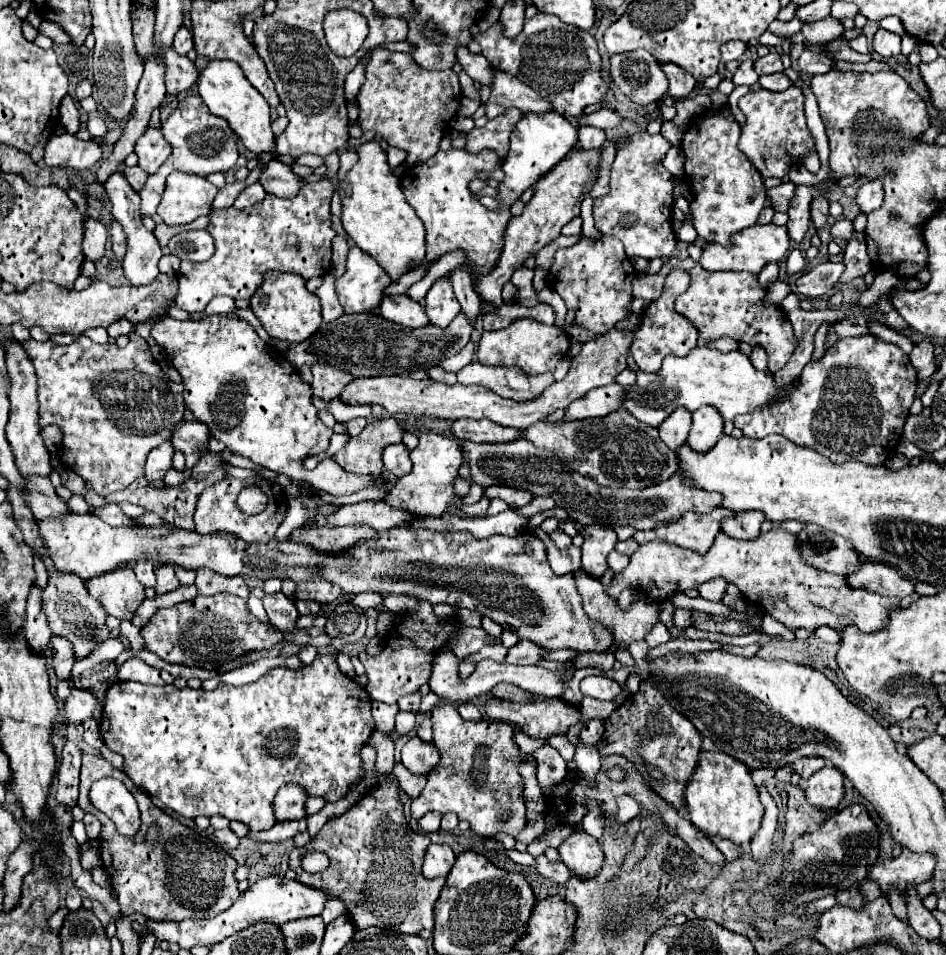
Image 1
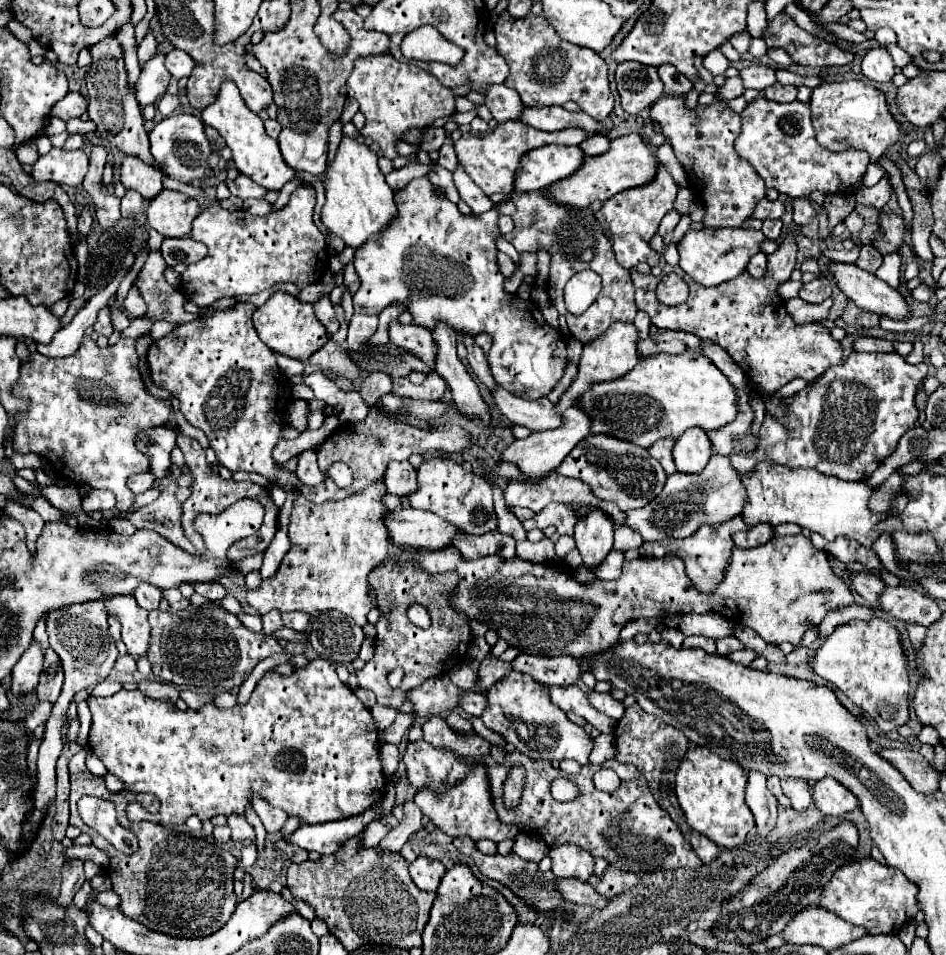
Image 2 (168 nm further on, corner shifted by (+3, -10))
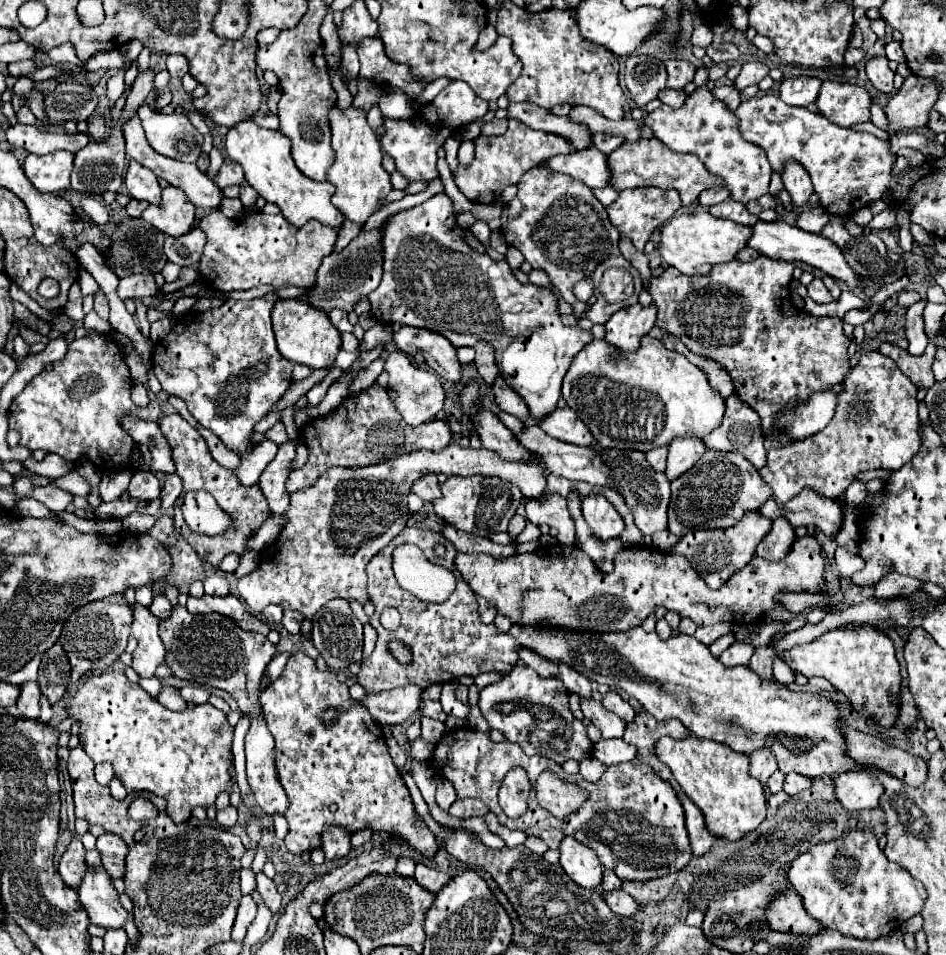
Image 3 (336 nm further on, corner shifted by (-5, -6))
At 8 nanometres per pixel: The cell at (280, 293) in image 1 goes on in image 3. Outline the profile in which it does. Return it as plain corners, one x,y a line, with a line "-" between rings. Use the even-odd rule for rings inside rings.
279,299
273,307
273,331
281,355
293,363
307,365
309,369
327,369
333,365
339,347
341,333
329,323
329,317
301,299

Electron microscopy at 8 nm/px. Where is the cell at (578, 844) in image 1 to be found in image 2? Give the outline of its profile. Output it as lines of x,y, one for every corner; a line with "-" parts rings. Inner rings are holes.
573,843
553,847
549,851
549,857
553,859
551,871
557,877
577,877
581,881
587,881
593,875
595,859
585,849

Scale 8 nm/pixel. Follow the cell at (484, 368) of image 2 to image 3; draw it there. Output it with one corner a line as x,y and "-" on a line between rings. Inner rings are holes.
497,377
495,383
493,383
493,393
495,393
495,401
497,405
501,407
501,411
505,413
511,413
513,417
525,421
529,417
529,409
525,405
525,401
501,379

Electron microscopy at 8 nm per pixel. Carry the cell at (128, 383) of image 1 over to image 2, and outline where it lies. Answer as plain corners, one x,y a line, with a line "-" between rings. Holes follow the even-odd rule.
83,337
81,347
63,359
31,353
23,341
17,343
17,357
21,359
21,379
13,387
15,395
29,397
29,413
15,427
15,451
37,453
51,463
55,477
67,483
87,483
93,489
109,489
117,497
117,509
127,511
135,503
133,491
127,487
127,479
135,473
149,471
149,457
139,451
137,435
163,427
171,419
171,403
153,397
139,375
135,351
135,339
119,339
115,345
101,349
93,339

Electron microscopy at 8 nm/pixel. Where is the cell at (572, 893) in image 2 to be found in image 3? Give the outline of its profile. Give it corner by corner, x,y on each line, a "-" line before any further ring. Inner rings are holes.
623,889
611,891
611,893
601,893
601,895
603,895
605,903
611,907
611,911
621,917
633,917
641,909
641,905

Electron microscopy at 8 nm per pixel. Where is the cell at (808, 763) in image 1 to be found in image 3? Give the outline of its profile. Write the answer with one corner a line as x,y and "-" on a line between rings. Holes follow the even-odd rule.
789,773
789,775
785,777
785,787
783,787
783,791
785,791
789,797
793,797
793,795
797,795
797,793
809,789
809,787
811,787
811,779
809,779
809,777
803,777
803,775
797,775
797,773

